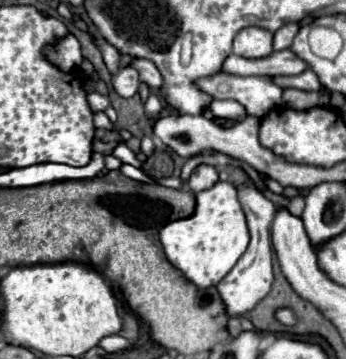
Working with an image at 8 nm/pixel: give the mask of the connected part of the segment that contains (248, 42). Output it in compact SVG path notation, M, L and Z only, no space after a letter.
M244 27L234 39L234 55L246 59L262 59L270 55L272 49L272 33L260 27Z

